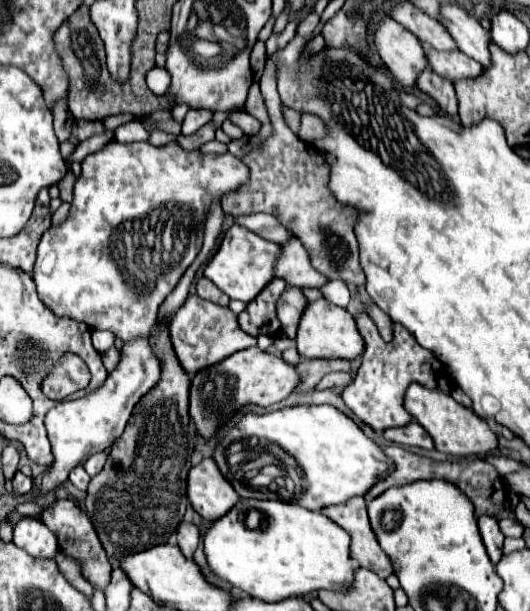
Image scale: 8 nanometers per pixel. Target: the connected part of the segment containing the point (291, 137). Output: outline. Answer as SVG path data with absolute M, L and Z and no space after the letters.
M264 72L262 78L260 78L260 88L262 88L262 96L264 96L264 102L266 102L266 108L268 108L268 116L270 116L270 122L272 122L272 136L266 138L262 144L254 146L244 158L242 162L250 168L250 180L248 184L240 186L238 190L234 192L228 192L224 194L222 198L222 210L230 216L240 216L240 214L254 214L254 212L266 212L266 214L272 214L278 218L278 222L282 222L282 226L286 226L302 244L304 248L308 250L310 254L310 262L312 266L324 274L328 280L344 280L344 282L352 282L356 286L362 286L366 282L366 276L362 274L362 268L360 268L360 262L358 262L358 242L356 242L356 236L354 236L354 210L350 210L348 206L340 206L330 190L326 188L326 182L328 182L328 166L322 158L322 152L318 152L314 146L302 142L290 128L288 124L284 122L282 118L282 100L276 92L276 86L274 86L274 74L270 72Z

